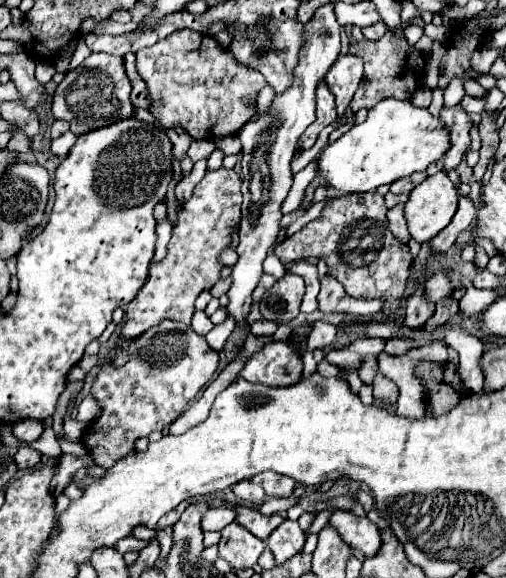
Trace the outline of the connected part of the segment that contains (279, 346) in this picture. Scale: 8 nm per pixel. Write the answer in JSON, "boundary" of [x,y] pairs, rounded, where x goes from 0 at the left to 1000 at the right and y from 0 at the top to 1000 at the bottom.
{"boundary":[[[532,590],[484,625],[472,652],[496,663],[567,670],[595,656],[595,642],[595,618],[575,597],[559,590]]]}

